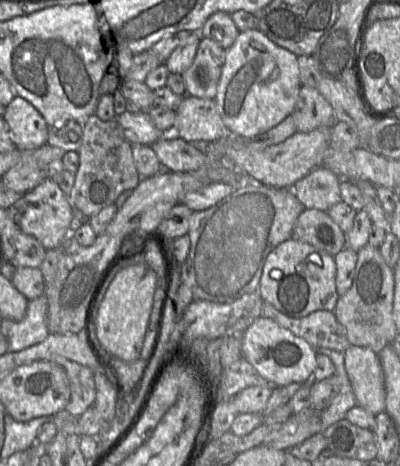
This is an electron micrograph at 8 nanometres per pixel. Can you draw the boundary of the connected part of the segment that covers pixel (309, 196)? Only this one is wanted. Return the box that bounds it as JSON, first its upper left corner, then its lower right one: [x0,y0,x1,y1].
[293,165,342,211]

